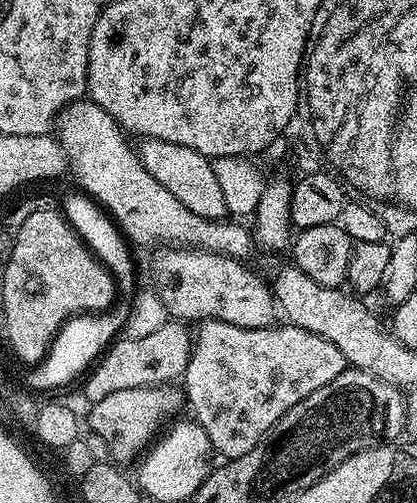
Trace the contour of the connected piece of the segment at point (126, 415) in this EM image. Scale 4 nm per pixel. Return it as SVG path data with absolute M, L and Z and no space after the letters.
M175 386L117 390L117 394L108 394L106 398L94 401L90 405L91 413L85 416L85 420L91 423L90 431L105 442L110 459L127 466L160 435L164 425L176 415L174 412L179 404L181 408L181 392Z

